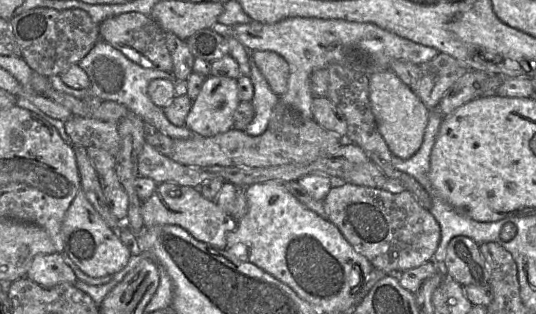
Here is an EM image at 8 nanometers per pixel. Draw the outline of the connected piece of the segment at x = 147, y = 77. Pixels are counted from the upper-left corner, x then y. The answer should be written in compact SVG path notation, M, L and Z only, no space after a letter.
M99 39L91 51L78 63L89 77L90 85L85 89L74 89L67 86L60 76L50 76L52 88L80 100L95 96L104 101L114 101L126 106L133 114L139 116L146 126L154 128L156 131L172 138L187 139L193 133L185 126L177 127L173 125L165 116L163 108L156 106L148 96L148 85L154 79L167 79L176 85L179 90L183 90L183 83L178 81L170 72L156 69L143 68L128 59L122 52Z

